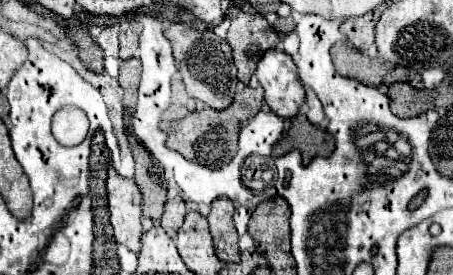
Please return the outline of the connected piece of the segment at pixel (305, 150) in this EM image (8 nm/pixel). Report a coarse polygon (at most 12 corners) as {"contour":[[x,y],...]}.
{"contour":[[303,114],[291,118],[271,156],[301,150],[303,162],[331,156],[335,144]]}

